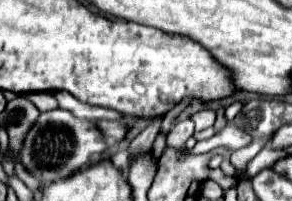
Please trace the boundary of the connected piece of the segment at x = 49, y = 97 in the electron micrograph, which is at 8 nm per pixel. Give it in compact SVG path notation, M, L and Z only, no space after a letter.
M30 93L30 95L24 95L26 99L30 99L40 111L52 111L58 107L56 99L52 93Z

